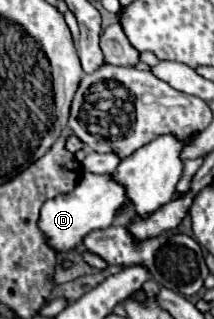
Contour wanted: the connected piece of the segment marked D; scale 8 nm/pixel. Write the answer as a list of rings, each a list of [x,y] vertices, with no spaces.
[[[85,172],[71,192],[51,198],[43,204],[39,228],[45,232],[45,236],[49,238],[49,244],[55,250],[67,252],[79,246],[85,234],[99,228],[109,228],[123,206],[127,206],[127,192],[123,184],[119,184],[111,174]]]

